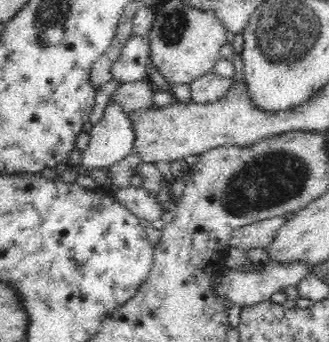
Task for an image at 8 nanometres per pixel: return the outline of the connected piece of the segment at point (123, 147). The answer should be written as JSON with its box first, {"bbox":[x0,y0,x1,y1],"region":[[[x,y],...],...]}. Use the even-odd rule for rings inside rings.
{"bbox":[81,100,135,171],"region":[[[109,100],[102,118],[91,128],[81,167],[88,171],[108,168],[132,152],[135,145],[133,122],[128,112]]]}

